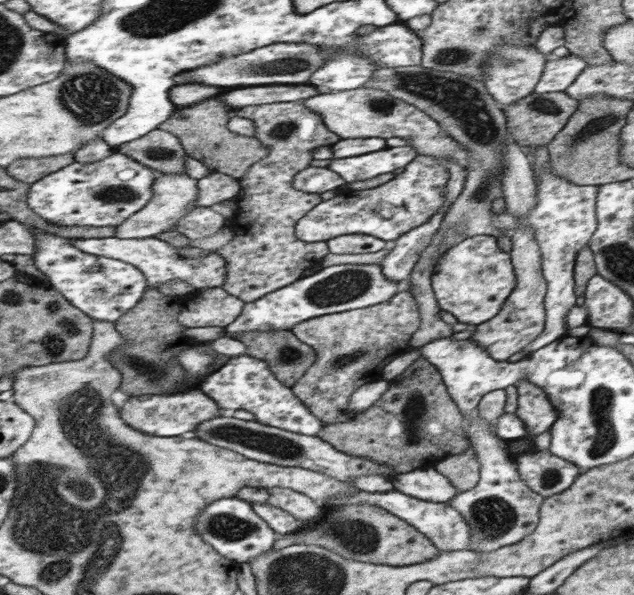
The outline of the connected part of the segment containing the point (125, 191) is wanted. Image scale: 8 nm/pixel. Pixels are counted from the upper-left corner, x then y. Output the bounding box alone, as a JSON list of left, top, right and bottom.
[29,150,159,227]

